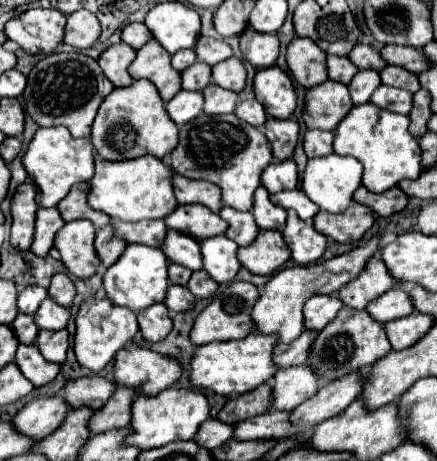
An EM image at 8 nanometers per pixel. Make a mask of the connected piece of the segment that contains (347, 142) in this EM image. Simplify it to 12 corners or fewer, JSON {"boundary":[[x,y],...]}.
{"boundary":[[367,102],[339,122],[333,148],[385,192],[419,178],[409,116]]}

